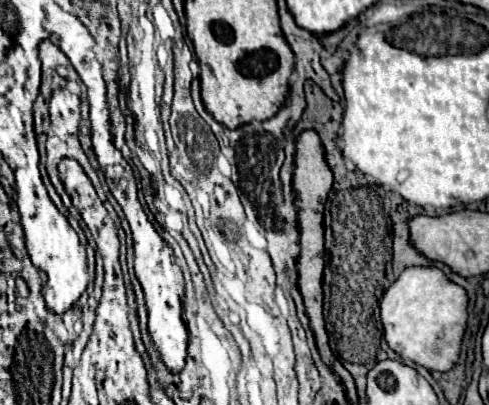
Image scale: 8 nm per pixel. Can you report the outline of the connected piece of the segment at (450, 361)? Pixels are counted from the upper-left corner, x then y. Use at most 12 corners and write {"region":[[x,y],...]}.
{"region":[[405,268],[381,300],[389,348],[449,372],[467,290]]}

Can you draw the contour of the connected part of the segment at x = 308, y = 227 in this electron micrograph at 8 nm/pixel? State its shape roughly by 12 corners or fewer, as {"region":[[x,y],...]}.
{"region":[[315,130],[301,132],[293,190],[301,224],[299,290],[317,348],[333,366],[323,318],[323,210],[333,186]]}

